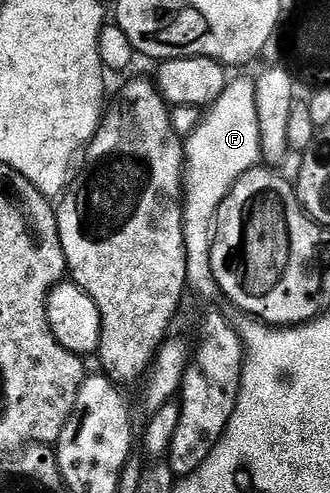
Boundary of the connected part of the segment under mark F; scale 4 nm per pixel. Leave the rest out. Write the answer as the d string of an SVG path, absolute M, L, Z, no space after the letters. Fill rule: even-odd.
M232 78L227 87L202 112L197 129L185 139L183 165L183 232L187 254L187 281L205 294L216 294L211 268L211 250L215 240L215 220L219 206L236 181L261 159L261 132L257 125L255 80Z

